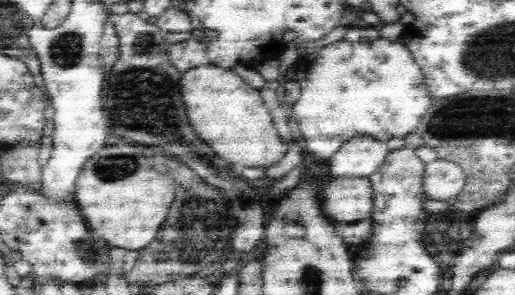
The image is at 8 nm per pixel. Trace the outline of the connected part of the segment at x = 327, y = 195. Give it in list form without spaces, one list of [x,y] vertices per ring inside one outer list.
[[[367,177],[331,178],[321,197],[323,213],[335,221],[351,223],[372,217],[373,192]]]

